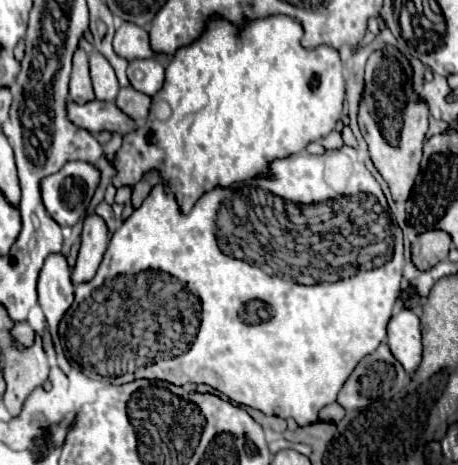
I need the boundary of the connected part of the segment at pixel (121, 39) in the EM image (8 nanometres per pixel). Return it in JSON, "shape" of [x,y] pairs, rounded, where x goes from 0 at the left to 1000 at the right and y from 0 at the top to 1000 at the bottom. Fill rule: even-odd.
{"shape":[[[269,47],[269,56],[251,69],[247,86],[251,112],[273,125],[273,129],[299,129],[299,125],[338,125],[338,129],[360,129],[360,116],[334,112],[325,95],[325,69],[290,47]]]}

